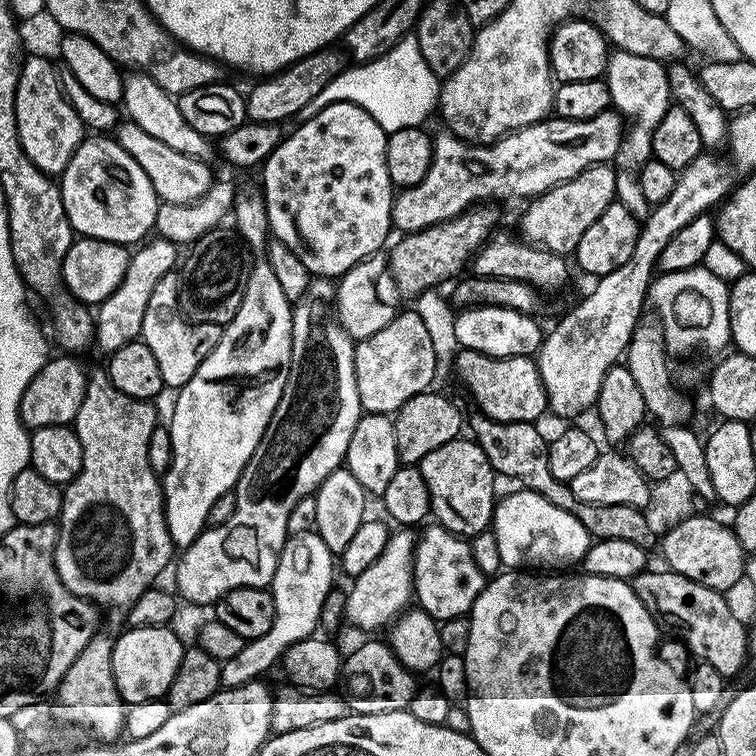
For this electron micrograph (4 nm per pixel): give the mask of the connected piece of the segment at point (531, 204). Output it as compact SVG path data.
M611 163L592 164L582 174L564 184L554 186L549 192L527 201L528 209L520 220L519 235L527 243L538 244L551 252L575 253L582 234L616 200L616 169Z

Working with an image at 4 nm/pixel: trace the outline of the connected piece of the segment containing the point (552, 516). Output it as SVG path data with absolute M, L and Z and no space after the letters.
M516 490L509 496L501 495L496 501L496 513L492 516L492 526L490 531L496 536L498 542L498 554L500 563L508 570L524 570L531 566L536 570L568 570L571 564L579 565L588 553L588 547L591 546L593 537L589 536L586 526L574 518L566 510L554 506L542 494L530 492L527 490Z

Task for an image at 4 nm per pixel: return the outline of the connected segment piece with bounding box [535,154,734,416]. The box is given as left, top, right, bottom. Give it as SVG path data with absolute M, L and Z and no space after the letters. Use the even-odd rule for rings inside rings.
M701 154L694 158L694 162L687 164L677 175L670 198L655 205L642 221L638 242L634 242L634 254L630 254L630 259L622 262L618 270L610 270L610 274L599 277L593 283L596 285L592 292L586 293L553 326L552 333L541 339L535 361L542 374L542 386L548 395L551 415L576 416L595 405L606 370L627 353L628 342L645 315L646 297L652 287L662 250L666 250L666 242L670 242L682 226L715 209L733 191L734 179L728 173L728 164L716 156L719 155Z

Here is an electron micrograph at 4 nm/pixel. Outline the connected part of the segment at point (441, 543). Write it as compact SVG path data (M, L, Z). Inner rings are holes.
M435 522L429 523L424 530L419 533L412 555L415 603L438 622L471 613L472 603L486 583L484 572L478 570L478 562L474 562L471 543Z

